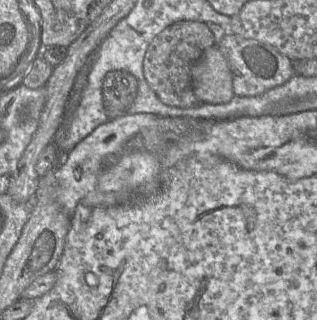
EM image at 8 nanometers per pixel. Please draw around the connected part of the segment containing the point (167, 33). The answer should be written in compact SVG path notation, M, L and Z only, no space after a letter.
M178 21L157 34L148 45L143 60L143 74L150 89L166 105L189 108L200 102L192 88L192 67L203 52L215 45L208 25L197 21Z

